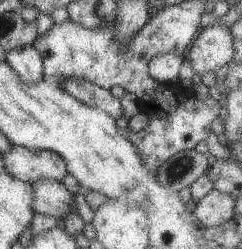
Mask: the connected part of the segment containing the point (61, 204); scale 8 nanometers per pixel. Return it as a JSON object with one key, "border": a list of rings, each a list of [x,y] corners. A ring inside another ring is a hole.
{"border":[[[37,180],[32,184],[35,190],[33,209],[36,213],[53,216],[55,220],[66,219],[71,210],[76,210],[75,198],[62,182]]]}

